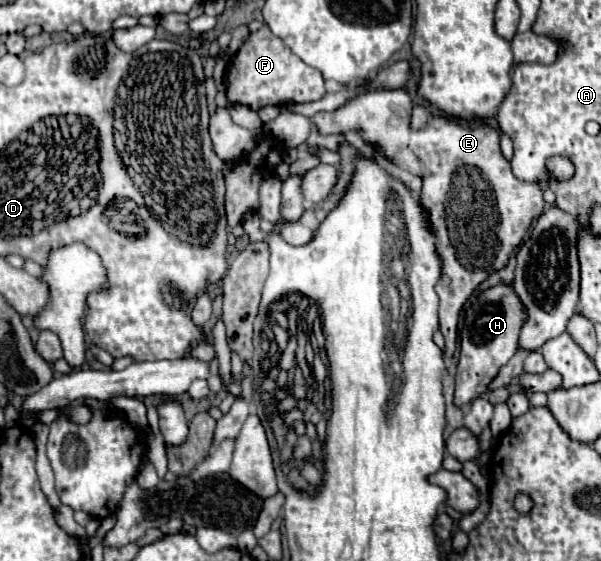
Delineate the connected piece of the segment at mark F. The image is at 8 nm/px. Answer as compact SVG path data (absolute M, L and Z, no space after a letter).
M266 24L248 36L228 66L228 100L250 106L252 110L260 110L268 104L282 106L292 100L320 100L324 92L322 74L292 54L292 50L274 36Z

